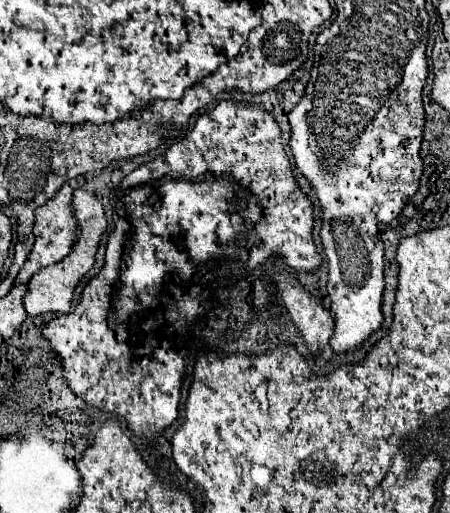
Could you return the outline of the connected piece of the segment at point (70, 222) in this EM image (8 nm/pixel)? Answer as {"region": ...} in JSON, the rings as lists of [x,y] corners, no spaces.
{"region":[[[64,184],[52,200],[48,200],[44,206],[40,206],[36,210],[36,222],[34,222],[36,242],[34,242],[34,248],[32,248],[26,264],[22,266],[22,270],[16,278],[16,284],[28,284],[32,274],[36,274],[38,270],[42,270],[50,264],[64,260],[72,252],[72,246],[76,244],[76,214],[72,210],[72,192],[74,192],[72,186]]]}

